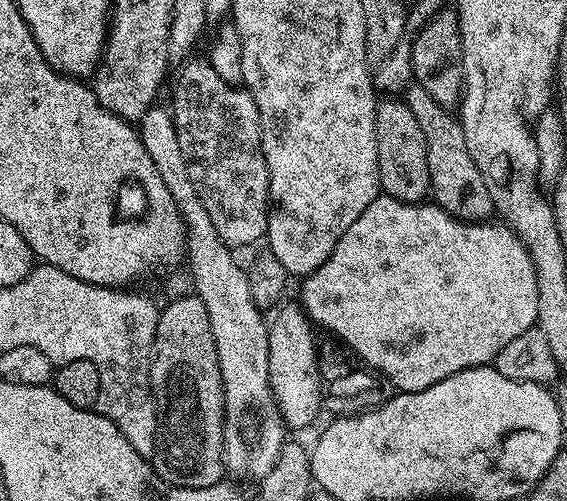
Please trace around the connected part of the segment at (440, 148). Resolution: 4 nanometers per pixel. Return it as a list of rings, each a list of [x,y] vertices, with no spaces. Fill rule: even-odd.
[[[417,84],[405,91],[404,101],[408,108],[412,108],[412,116],[420,120],[420,132],[424,132],[433,201],[441,210],[447,210],[461,222],[487,221],[495,213],[494,201],[488,192],[488,184],[484,184],[484,176],[480,176],[480,168],[476,168],[468,152],[468,140],[464,140],[461,121],[455,115],[453,118],[450,115],[453,113],[447,107],[436,104],[436,100],[432,100],[432,96],[428,96],[428,92],[424,92],[424,88]]]

